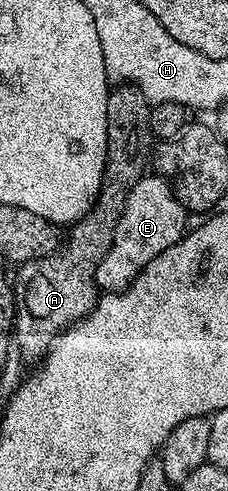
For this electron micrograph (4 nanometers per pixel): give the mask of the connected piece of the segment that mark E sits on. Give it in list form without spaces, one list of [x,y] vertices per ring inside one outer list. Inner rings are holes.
[[[157,173],[143,175],[136,185],[132,185],[132,193],[128,193],[128,201],[124,205],[124,213],[120,213],[112,245],[96,269],[94,279],[99,288],[106,293],[126,290],[155,257],[182,239],[188,230],[186,218],[188,212],[174,195],[170,180],[163,179]]]

